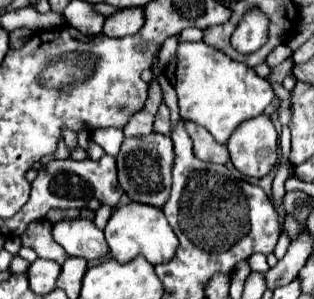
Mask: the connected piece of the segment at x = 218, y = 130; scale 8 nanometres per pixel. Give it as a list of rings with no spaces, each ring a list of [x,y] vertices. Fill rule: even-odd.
[[[202,40],[178,44],[176,56],[172,58],[166,74],[178,94],[180,116],[204,126],[220,144],[226,144],[240,122],[262,114],[274,100],[268,80],[260,78],[250,66],[234,62],[222,50],[216,50]]]

